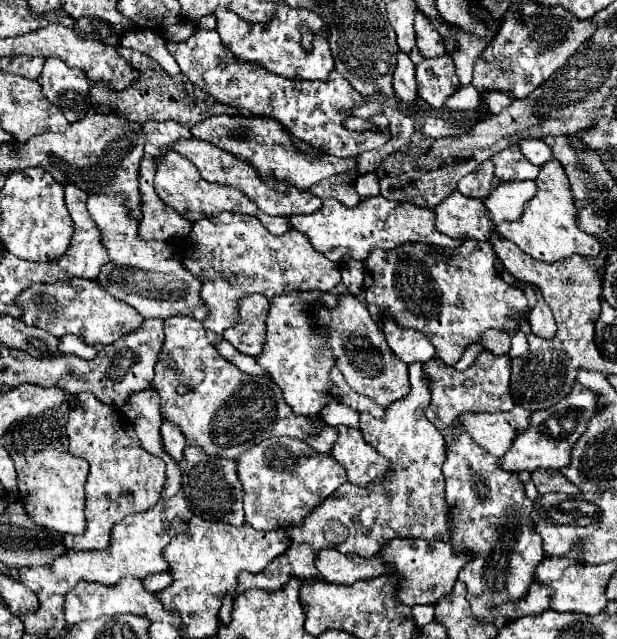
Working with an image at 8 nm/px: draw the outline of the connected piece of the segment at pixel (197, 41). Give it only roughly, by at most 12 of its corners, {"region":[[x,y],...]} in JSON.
{"region":[[219,33],[167,43],[181,71],[221,103],[273,117],[335,157],[389,141],[343,127],[361,95],[327,81],[277,77],[237,59]]}

